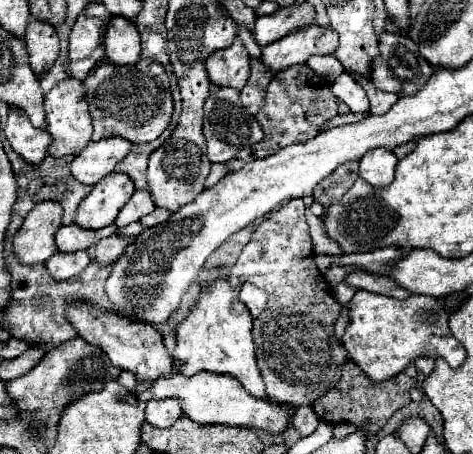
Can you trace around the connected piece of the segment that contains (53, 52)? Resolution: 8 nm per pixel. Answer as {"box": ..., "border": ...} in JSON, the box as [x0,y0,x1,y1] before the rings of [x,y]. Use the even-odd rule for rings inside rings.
{"box":[25,18,59,78],"border":[[[31,18],[25,32],[25,46],[29,52],[31,68],[41,78],[45,72],[53,68],[59,56],[59,38],[55,28],[47,22]]]}

